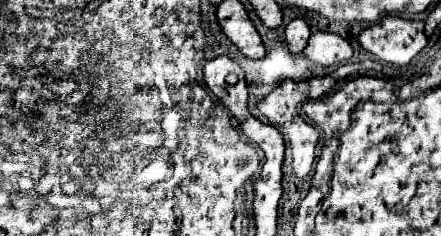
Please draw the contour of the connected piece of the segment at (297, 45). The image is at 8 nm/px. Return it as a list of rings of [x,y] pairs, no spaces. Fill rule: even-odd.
[[[292,19],[286,25],[286,43],[292,53],[302,53],[304,45],[308,43],[310,37],[310,27],[304,19]]]

